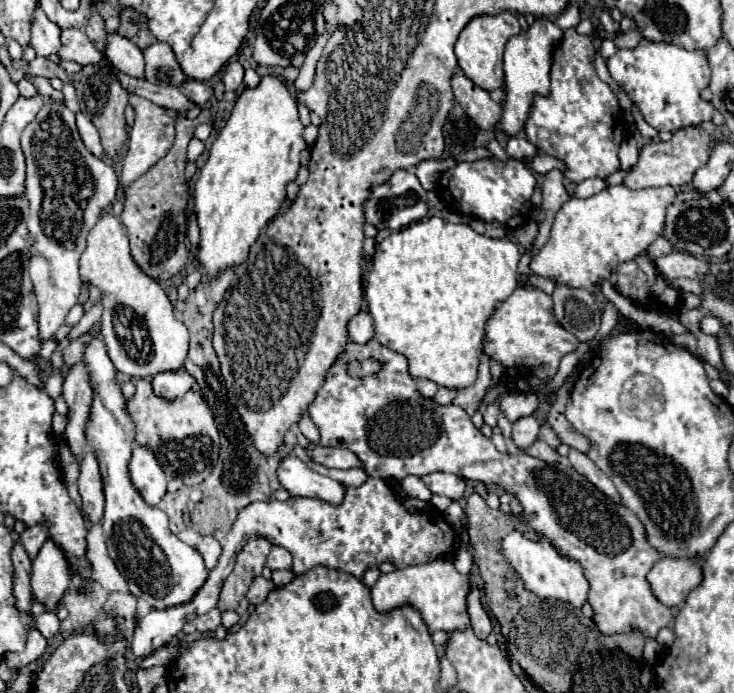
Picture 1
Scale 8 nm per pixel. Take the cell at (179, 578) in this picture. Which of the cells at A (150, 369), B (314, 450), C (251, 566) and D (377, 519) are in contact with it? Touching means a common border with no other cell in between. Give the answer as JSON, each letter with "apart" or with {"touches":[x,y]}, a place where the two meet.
{"A":{"touches":[109,356]},"B":"apart","C":"apart","D":{"touches":[183,602]}}

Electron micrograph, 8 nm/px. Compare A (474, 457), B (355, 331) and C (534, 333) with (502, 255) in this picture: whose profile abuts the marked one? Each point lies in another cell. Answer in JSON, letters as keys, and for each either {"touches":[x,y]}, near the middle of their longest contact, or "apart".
{"A":{"touches":[399,353]},"B":{"touches":[372,321]},"C":{"touches":[491,314]}}

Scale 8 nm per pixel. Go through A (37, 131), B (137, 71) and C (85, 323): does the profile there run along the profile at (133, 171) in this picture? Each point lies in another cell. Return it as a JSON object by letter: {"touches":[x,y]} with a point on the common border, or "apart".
{"A":{"touches":[118,182]},"B":"apart","C":"apart"}

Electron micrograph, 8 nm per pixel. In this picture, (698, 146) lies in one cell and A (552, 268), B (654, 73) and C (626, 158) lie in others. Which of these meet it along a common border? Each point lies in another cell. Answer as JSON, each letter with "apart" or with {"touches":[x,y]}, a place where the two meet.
{"A":{"touches":[649,186]},"B":{"touches":[685,127]},"C":{"touches":[637,159]}}

